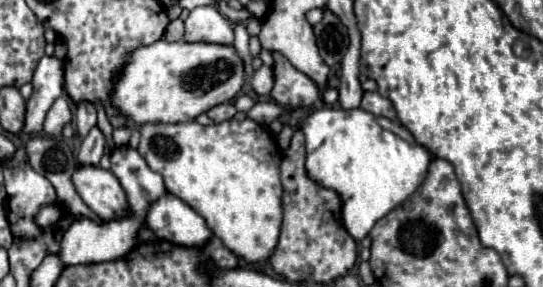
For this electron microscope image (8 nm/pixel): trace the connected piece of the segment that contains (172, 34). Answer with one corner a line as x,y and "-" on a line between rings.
177,18
177,20
169,22
169,26
167,26
167,30
165,30
165,40
177,42
177,40
181,40
181,38
183,38
183,20

